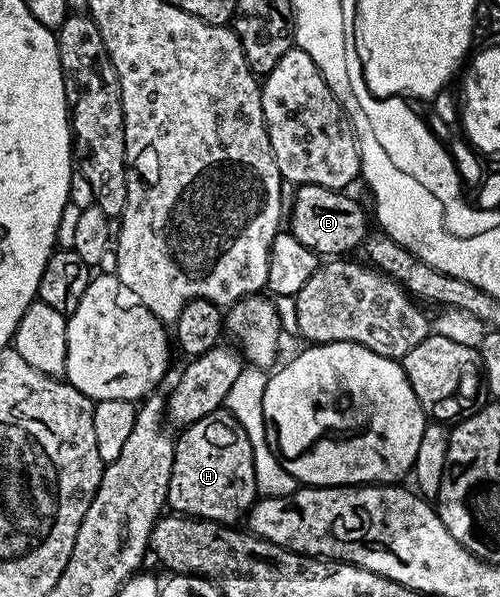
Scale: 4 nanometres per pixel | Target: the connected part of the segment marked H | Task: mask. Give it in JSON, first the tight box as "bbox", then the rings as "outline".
{"bbox":[168,408,259,523],"outline":[[[219,408],[211,415],[203,415],[203,419],[184,426],[180,433],[173,447],[168,508],[174,514],[200,517],[202,521],[237,523],[240,517],[242,520],[259,497],[255,483],[255,459],[251,451],[251,439],[247,439],[247,431],[243,431],[243,427],[229,412]]]}

